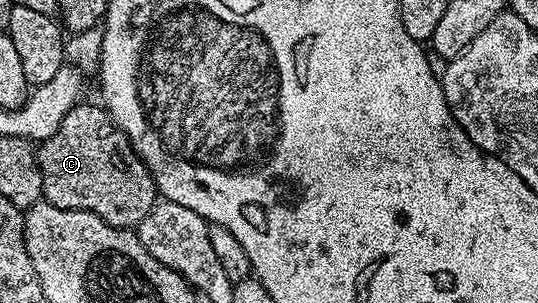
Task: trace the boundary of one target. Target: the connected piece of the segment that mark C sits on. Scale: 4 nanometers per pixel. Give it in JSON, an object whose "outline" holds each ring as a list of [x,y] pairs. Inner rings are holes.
{"outline":[[[78,102],[67,114],[67,118],[63,118],[59,130],[55,130],[51,138],[40,141],[37,148],[44,199],[57,208],[83,210],[95,214],[103,218],[103,222],[116,228],[136,229],[137,225],[143,222],[143,218],[147,218],[154,204],[158,203],[157,183],[139,158],[137,151],[131,146],[125,131],[113,121],[108,111],[100,103],[97,103],[98,105],[85,103]]]}

